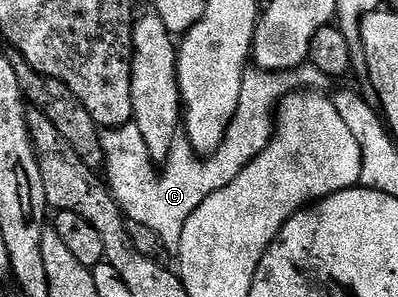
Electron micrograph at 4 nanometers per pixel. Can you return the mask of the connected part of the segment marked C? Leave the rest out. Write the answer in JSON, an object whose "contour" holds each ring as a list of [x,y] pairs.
{"contour":[[[259,67],[245,72],[236,117],[230,123],[218,151],[201,156],[192,150],[187,136],[177,136],[161,173],[156,170],[159,168],[150,151],[146,151],[146,139],[142,139],[142,131],[138,131],[135,123],[119,125],[117,129],[104,129],[102,147],[106,184],[120,204],[124,216],[131,223],[142,223],[150,227],[150,231],[158,231],[169,251],[179,250],[186,219],[190,219],[190,215],[202,207],[211,193],[222,191],[226,183],[234,183],[241,171],[258,155],[262,155],[262,151],[266,151],[274,132],[276,110],[289,89],[284,79],[278,79],[275,73]]]}

